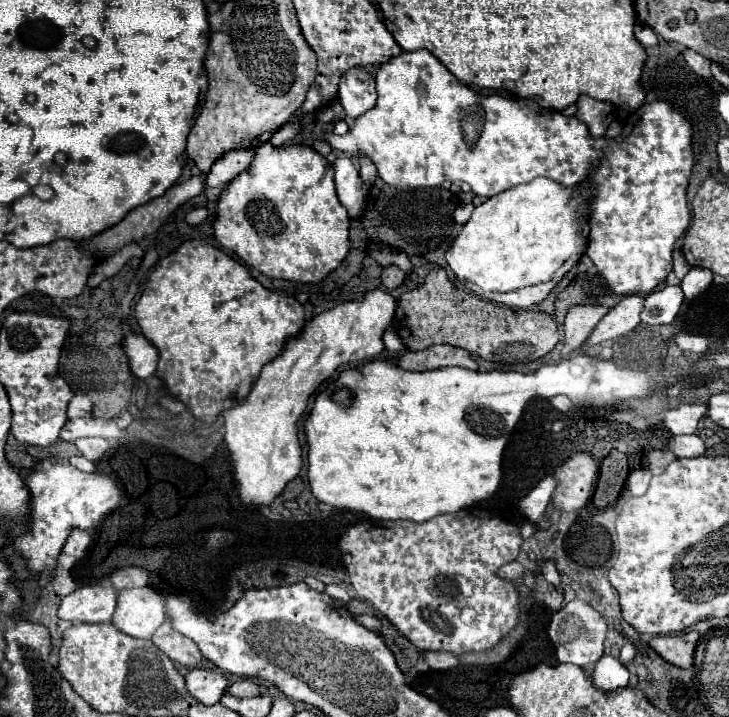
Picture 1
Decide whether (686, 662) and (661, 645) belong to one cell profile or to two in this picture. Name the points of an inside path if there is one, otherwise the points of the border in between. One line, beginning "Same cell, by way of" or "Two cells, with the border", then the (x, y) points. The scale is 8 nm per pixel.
Same cell, by way of (682, 662)

